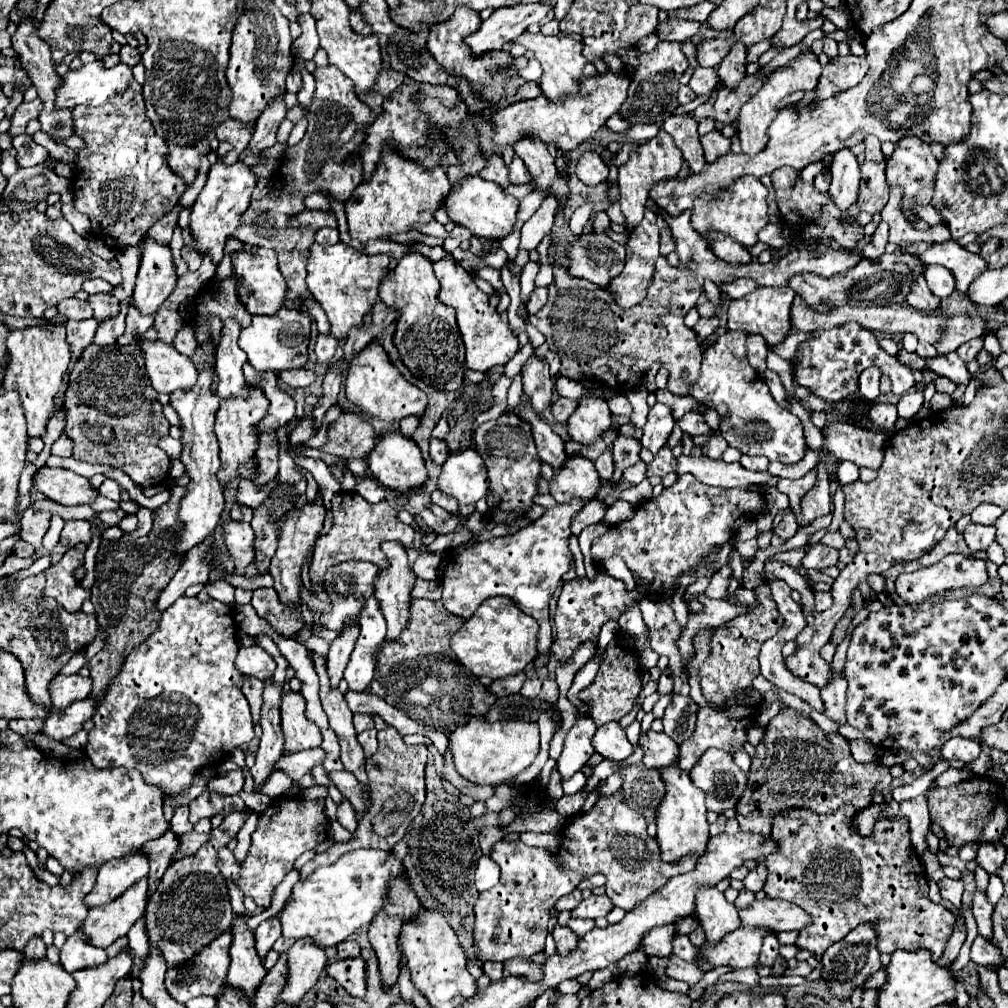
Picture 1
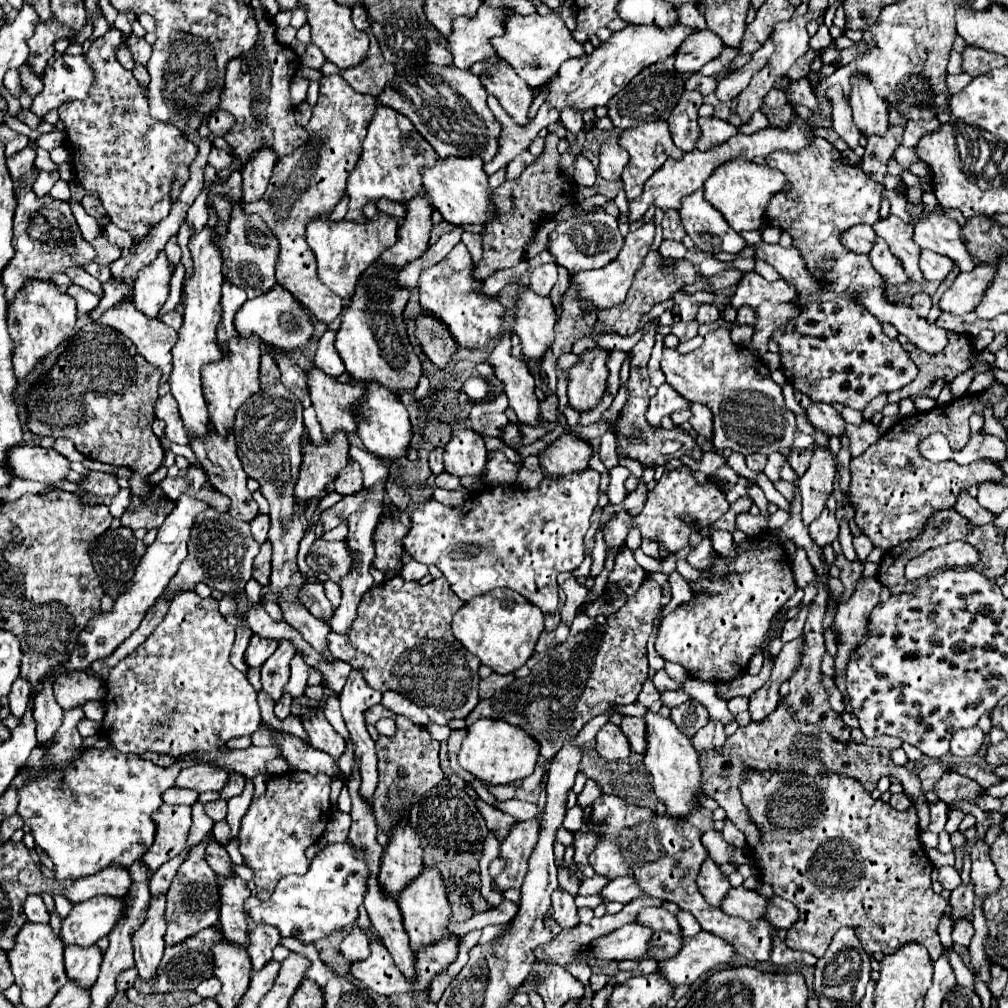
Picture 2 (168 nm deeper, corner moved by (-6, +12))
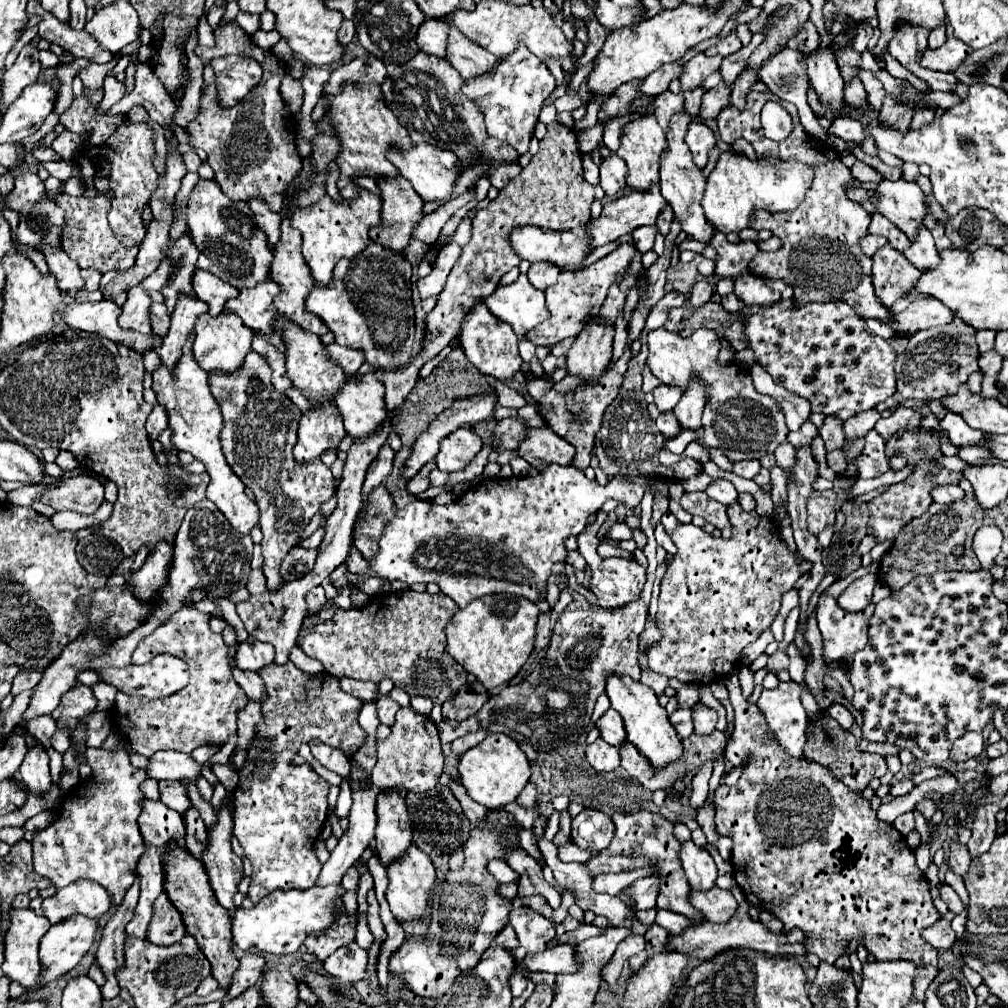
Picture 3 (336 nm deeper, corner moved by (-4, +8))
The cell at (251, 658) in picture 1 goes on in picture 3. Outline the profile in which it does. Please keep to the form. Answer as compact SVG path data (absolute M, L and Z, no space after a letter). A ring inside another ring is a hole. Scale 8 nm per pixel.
M248 636L236 654L236 666L240 670L254 670L258 672L260 668L264 668L266 664L274 662L274 648L272 644L264 644L260 640L256 640L254 636Z

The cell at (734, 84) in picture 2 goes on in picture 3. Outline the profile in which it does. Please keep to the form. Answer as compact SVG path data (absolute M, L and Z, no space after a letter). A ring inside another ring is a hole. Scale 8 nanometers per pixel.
M718 84L716 88L710 88L704 96L702 96L702 108L700 108L700 116L702 118L716 118L728 104L728 96L732 92L732 86L728 84Z

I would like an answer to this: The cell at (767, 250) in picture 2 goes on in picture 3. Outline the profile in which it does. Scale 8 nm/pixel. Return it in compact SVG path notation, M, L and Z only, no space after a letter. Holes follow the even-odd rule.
M720 232L714 236L714 240L710 244L718 252L718 260L716 260L718 276L724 276L724 278L740 276L748 268L750 260L760 252L756 242L748 240L748 242L740 242L740 244L730 244L726 240L726 236Z

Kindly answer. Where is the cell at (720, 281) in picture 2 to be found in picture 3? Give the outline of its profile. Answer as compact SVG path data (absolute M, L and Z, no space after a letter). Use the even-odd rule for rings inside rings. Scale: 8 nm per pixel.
M698 280L698 282L694 284L694 288L692 288L692 294L690 294L690 302L692 302L692 304L698 308L698 306L706 304L706 302L712 298L712 294L714 294L712 286L710 286L706 280Z

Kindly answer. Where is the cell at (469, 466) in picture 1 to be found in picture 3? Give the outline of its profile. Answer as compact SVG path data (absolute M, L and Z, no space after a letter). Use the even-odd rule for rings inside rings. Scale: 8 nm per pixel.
M468 428L454 430L448 438L440 442L440 452L436 456L436 464L440 472L460 472L472 458L480 452L482 440L476 432Z

